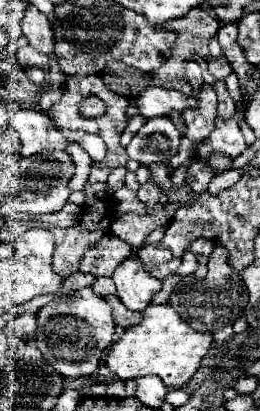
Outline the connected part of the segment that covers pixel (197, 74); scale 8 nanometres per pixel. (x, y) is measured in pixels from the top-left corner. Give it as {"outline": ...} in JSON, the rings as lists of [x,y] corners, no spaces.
{"outline":[[[186,62],[184,66],[186,66],[186,76],[188,76],[188,80],[190,80],[190,86],[192,86],[194,94],[198,94],[198,88],[204,84],[204,80],[202,80],[202,70],[200,70],[200,66],[198,66],[196,62]]]}

